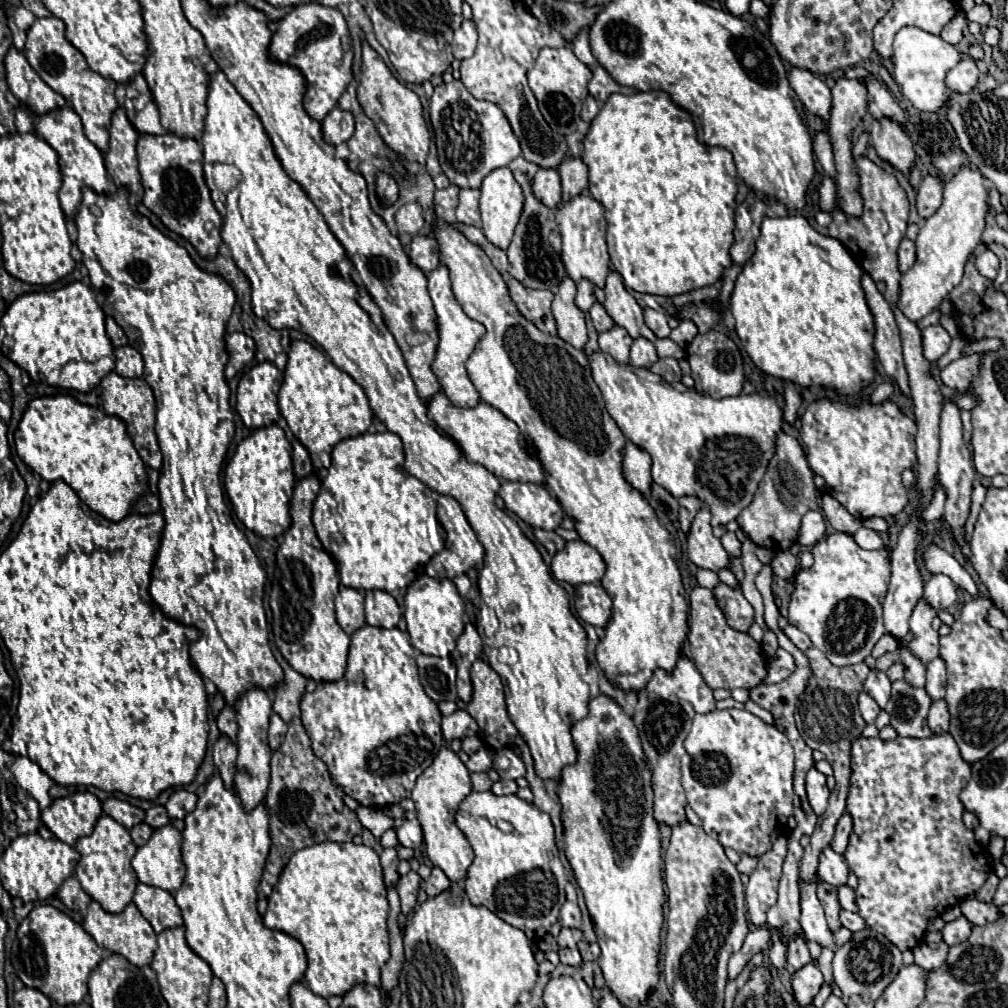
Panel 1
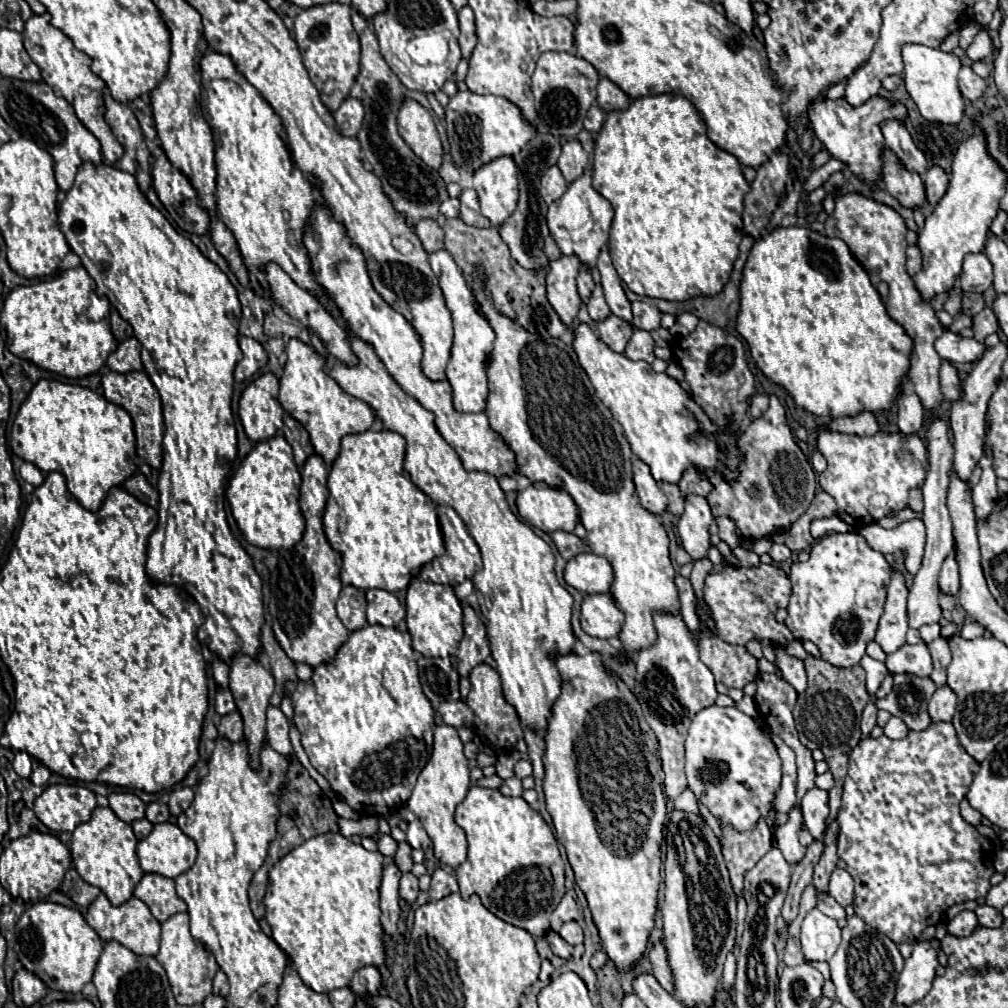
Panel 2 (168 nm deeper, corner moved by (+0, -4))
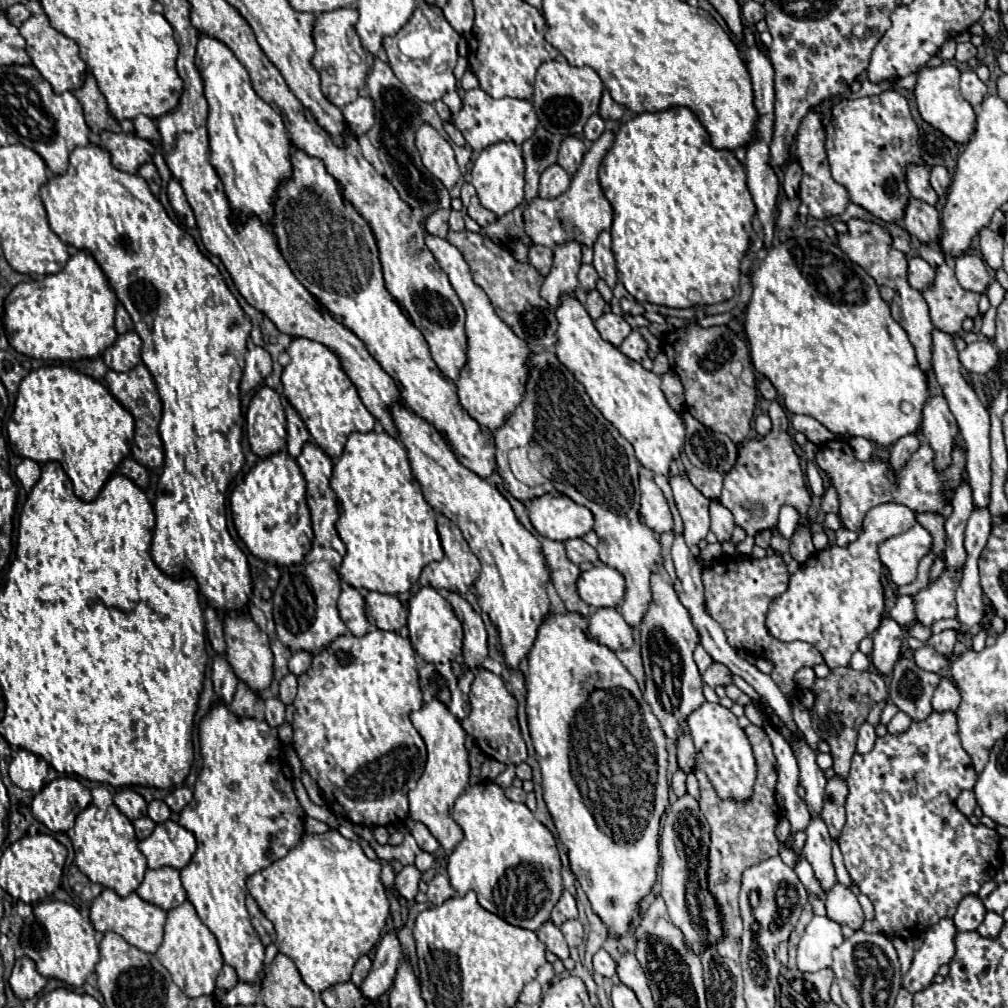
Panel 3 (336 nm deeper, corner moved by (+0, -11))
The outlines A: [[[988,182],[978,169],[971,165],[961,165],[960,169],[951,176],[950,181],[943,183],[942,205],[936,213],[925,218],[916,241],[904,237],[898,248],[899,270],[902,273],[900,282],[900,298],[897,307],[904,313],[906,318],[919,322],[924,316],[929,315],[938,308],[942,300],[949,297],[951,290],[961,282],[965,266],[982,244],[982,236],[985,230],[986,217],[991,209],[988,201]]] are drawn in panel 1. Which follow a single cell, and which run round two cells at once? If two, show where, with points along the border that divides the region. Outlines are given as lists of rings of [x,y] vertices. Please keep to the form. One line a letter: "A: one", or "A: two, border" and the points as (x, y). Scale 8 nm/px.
A: two, border (915, 242), (915, 261), (902, 273)

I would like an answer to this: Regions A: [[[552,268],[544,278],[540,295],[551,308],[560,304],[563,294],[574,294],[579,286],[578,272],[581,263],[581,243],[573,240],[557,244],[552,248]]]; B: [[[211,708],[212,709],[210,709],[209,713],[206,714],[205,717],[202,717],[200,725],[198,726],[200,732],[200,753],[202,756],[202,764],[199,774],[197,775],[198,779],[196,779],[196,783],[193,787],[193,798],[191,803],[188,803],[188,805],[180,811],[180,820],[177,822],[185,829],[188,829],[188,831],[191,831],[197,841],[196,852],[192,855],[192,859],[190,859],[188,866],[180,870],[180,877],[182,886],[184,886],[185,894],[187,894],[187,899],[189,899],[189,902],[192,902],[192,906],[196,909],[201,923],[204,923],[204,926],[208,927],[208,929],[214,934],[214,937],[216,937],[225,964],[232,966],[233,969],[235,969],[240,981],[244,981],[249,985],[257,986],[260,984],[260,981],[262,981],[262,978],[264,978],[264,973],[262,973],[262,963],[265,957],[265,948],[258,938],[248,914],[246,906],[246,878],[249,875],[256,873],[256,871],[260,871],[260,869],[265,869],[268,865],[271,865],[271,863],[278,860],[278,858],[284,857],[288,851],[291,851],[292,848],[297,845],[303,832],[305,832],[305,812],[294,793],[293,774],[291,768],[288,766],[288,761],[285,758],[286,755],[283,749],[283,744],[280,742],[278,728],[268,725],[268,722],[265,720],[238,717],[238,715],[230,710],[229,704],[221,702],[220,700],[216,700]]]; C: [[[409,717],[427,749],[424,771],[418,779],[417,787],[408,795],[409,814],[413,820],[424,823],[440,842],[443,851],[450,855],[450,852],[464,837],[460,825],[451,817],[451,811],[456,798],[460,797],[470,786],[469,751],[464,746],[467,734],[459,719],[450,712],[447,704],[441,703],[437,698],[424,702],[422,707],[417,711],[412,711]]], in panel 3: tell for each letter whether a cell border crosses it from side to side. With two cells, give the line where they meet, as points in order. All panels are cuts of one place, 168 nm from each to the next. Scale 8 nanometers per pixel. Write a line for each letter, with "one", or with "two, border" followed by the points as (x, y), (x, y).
A: one
B: one
C: one

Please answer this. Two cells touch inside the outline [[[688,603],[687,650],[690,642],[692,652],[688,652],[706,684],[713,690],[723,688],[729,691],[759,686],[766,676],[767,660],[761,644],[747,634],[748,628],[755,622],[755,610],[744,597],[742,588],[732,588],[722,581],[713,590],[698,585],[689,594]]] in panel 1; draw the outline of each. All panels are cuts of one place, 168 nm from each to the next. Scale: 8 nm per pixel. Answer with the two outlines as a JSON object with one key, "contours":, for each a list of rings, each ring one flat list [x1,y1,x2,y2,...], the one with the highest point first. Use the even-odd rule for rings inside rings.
{"contours":[[[720,581,712,592,718,607,724,611,728,626,738,632,747,633,752,622,755,622,755,610,744,597,742,588,732,588]],[[696,586,688,597,689,631,686,639,687,650,690,642,690,657,694,659,704,681,713,690,733,688,750,690,762,683,766,676,767,660,760,643,747,633,738,632,728,626,724,611,718,607,712,590]]]}

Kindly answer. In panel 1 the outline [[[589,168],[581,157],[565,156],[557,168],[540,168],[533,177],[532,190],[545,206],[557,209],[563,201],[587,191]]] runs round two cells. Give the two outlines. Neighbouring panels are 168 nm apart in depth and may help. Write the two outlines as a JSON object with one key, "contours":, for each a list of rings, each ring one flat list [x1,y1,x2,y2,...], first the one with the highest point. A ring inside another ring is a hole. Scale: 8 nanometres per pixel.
{"contours":[[[565,156,562,162,558,164,557,170,561,179,562,186,562,201,571,200,573,196,578,196,582,192,587,191,589,185,589,168,581,157]],[[540,168,533,177,532,190,545,206,556,210,563,202,561,179,557,168]]]}

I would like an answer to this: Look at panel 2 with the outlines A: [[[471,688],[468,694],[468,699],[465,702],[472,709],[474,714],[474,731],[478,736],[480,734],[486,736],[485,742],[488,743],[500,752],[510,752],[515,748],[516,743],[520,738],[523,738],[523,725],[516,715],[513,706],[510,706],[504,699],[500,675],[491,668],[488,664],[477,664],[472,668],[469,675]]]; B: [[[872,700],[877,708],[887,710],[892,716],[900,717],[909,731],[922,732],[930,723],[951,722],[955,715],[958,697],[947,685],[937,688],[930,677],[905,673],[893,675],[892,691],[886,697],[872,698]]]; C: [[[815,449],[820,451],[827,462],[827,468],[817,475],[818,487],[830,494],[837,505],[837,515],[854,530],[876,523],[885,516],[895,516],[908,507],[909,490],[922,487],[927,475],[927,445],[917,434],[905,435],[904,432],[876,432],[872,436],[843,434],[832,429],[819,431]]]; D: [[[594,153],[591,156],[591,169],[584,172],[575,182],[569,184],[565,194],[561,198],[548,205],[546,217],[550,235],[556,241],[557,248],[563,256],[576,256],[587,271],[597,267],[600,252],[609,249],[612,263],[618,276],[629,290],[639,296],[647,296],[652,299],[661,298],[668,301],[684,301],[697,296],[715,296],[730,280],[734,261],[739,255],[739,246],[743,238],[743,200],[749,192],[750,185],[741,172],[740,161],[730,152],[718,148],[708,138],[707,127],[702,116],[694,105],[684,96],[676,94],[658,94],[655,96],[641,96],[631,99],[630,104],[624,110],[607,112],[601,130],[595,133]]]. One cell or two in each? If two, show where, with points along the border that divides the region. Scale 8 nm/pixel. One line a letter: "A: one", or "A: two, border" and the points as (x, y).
A: one
B: two, border (937, 688), (929, 698), (926, 707), (931, 722)
C: one
D: two, border (591, 169), (591, 185), (608, 202), (613, 212), (608, 230), (607, 248)

